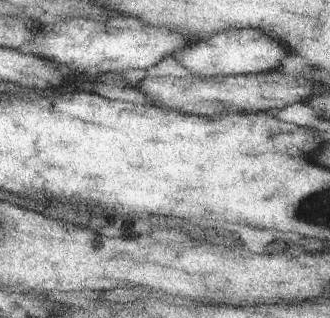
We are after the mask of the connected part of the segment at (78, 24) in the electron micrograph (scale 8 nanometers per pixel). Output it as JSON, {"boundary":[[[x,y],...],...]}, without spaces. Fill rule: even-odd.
{"boundary":[[[65,19],[39,22],[37,31],[25,50],[35,57],[43,57],[55,61],[61,73],[85,73],[95,77],[99,73],[107,76],[109,73],[121,73],[131,69],[146,70],[166,56],[171,56],[177,49],[183,49],[190,39],[184,35],[173,33],[163,27],[139,27],[130,29],[115,29],[107,27],[97,19]]]}

